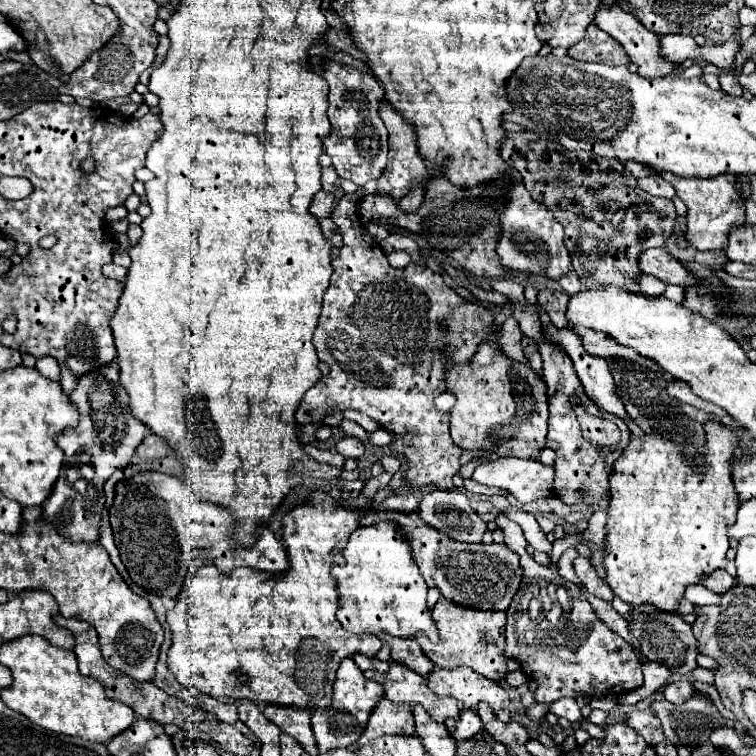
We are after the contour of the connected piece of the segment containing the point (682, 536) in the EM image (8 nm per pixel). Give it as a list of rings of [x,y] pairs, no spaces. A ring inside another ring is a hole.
[[[706,420],[704,422],[704,430],[706,430],[706,452],[704,452],[704,466],[692,466],[688,464],[688,458],[684,458],[684,454],[680,454],[680,446],[676,446],[676,442],[668,442],[668,434],[660,432],[658,428],[652,428],[652,432],[644,434],[642,438],[638,436],[630,436],[630,444],[624,448],[622,456],[614,462],[612,468],[612,478],[610,478],[610,510],[608,510],[608,524],[606,524],[606,550],[608,556],[604,558],[604,568],[608,572],[606,582],[610,584],[610,588],[614,590],[616,596],[620,596],[624,602],[638,606],[642,602],[650,602],[654,604],[658,610],[666,610],[666,612],[678,612],[678,600],[684,596],[684,588],[688,584],[698,584],[698,574],[702,572],[712,572],[716,568],[724,568],[726,566],[726,552],[730,548],[728,544],[728,534],[726,534],[726,526],[732,524],[736,520],[736,510],[738,510],[738,494],[732,486],[732,460],[734,460],[734,452],[740,446],[740,438],[738,434],[724,426],[722,422],[714,422],[714,420]]]

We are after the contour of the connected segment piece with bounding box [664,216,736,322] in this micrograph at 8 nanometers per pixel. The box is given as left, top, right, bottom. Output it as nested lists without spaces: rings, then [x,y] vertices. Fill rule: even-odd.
[[[678,216],[678,218],[676,218],[676,226],[674,226],[674,232],[672,232],[672,238],[668,238],[668,242],[664,242],[664,248],[666,248],[682,266],[686,266],[686,270],[688,270],[692,276],[700,278],[698,284],[684,288],[684,294],[686,294],[686,296],[684,296],[682,304],[684,304],[686,308],[692,308],[694,312],[702,314],[706,320],[712,320],[712,322],[714,322],[714,320],[734,320],[734,318],[736,318],[736,314],[732,312],[732,308],[734,308],[732,292],[734,292],[734,290],[732,290],[730,286],[726,286],[726,284],[716,276],[716,272],[718,272],[718,270],[724,270],[724,266],[730,262],[728,256],[726,256],[726,252],[724,252],[724,250],[716,250],[716,254],[704,252],[704,254],[702,254],[702,262],[700,262],[698,250],[696,250],[690,242],[686,242],[686,244],[688,244],[686,248],[680,248],[680,246],[678,246],[678,238],[684,238],[684,240],[686,240],[686,218],[684,218],[684,216]]]

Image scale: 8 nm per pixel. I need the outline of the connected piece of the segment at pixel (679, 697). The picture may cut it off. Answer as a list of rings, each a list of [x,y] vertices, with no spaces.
[[[680,680],[680,682],[670,682],[664,686],[664,698],[668,702],[674,702],[674,704],[682,704],[686,702],[688,698],[692,698],[694,694],[694,686],[688,682],[688,680]]]

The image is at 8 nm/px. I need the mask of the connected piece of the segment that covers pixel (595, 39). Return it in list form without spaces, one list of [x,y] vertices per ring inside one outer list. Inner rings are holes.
[[[588,26],[582,42],[572,46],[568,54],[576,60],[604,62],[608,66],[628,66],[630,64],[630,58],[624,52],[624,48],[616,40],[612,40],[608,34],[598,30],[596,26]]]

